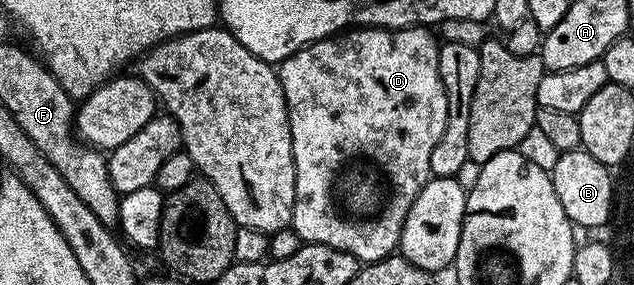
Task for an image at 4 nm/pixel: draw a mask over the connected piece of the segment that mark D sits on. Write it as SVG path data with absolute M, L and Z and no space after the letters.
M428 26L399 27L353 27L328 39L320 39L308 43L291 57L279 64L281 88L285 94L285 104L291 125L291 145L295 157L295 205L293 206L293 222L291 228L299 236L302 244L318 243L331 249L339 249L343 253L351 253L362 264L378 263L398 250L403 233L403 221L407 221L407 213L419 197L423 185L431 178L431 153L435 145L439 145L439 137L443 137L443 129L447 125L447 93L443 89L443 81L439 73L439 39Z

